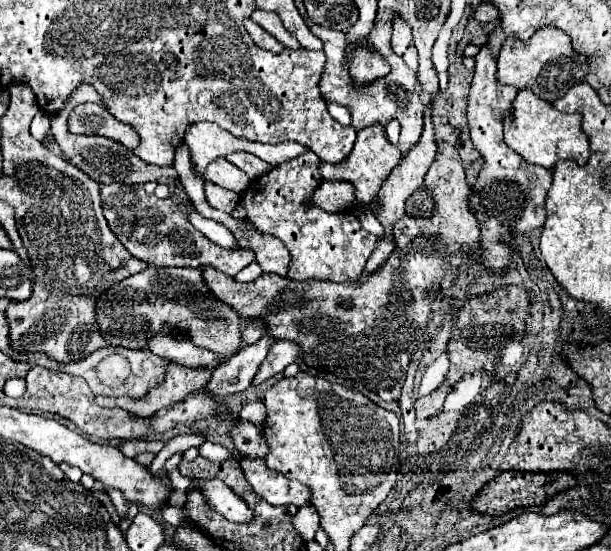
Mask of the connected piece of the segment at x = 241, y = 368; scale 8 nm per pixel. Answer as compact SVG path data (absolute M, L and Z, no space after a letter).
M264 334L258 342L254 342L248 348L242 348L236 356L228 358L228 362L216 366L208 382L210 392L214 392L214 396L226 398L234 392L246 390L252 384L252 378L256 376L260 364L264 362L274 342L276 340L272 340L272 336Z

